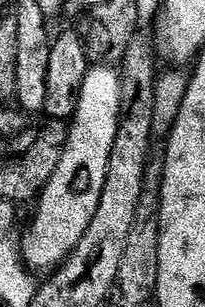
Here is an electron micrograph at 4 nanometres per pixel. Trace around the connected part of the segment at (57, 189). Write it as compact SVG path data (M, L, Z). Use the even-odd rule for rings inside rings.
M94 65L85 78L81 100L68 127L68 141L61 151L57 170L40 191L41 203L37 206L33 231L29 234L31 245L25 248L28 263L32 267L57 268L64 263L80 244L81 237L89 231L91 220L101 207L101 199L110 185L111 163L119 142L117 117L121 114L121 78L113 71L116 69L112 65L100 65Z

